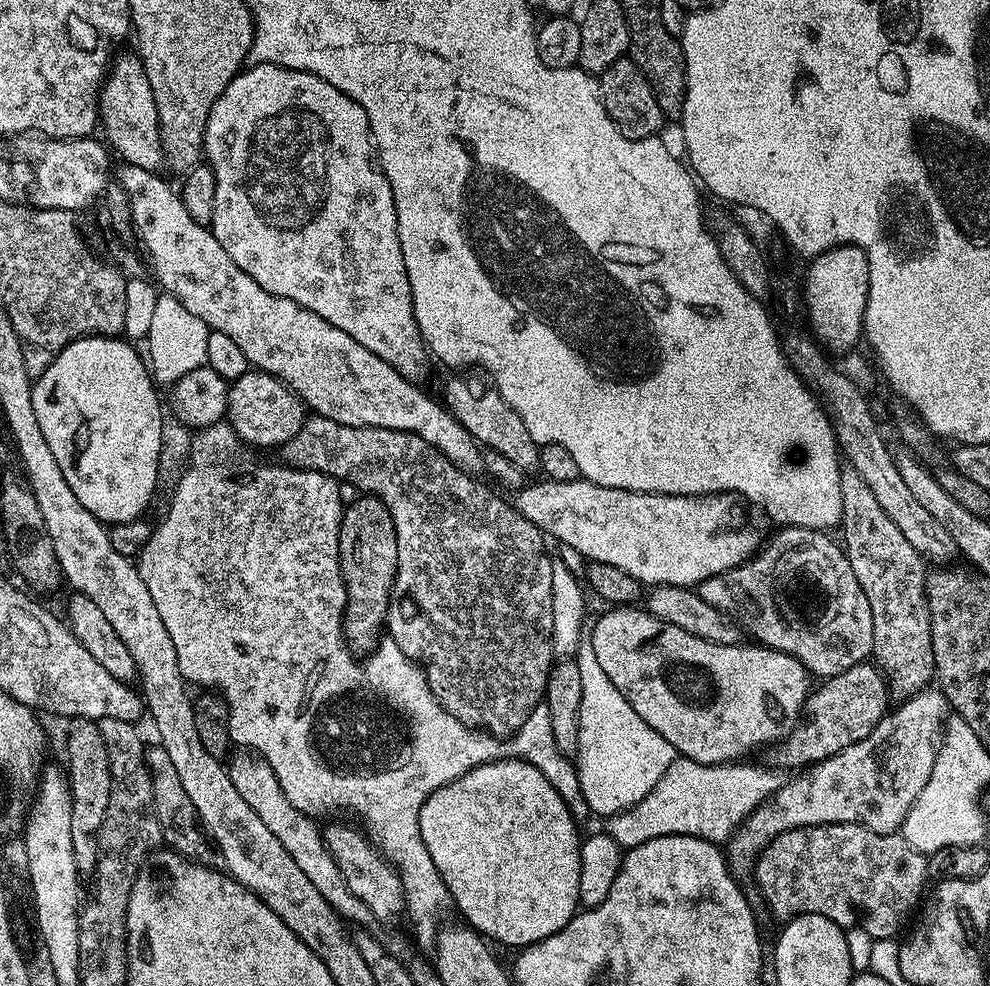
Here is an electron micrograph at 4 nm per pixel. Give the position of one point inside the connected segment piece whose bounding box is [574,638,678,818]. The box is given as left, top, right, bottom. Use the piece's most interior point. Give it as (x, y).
(619, 759)

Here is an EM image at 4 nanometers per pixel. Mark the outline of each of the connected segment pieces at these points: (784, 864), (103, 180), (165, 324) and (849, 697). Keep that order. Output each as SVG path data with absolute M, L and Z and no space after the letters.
M815 824L809 828L791 828L782 834L778 834L756 858L754 865L754 877L756 876L756 884L760 887L760 896L768 903L768 908L776 916L784 916L783 918L791 918L801 916L802 914L822 914L822 918L830 918L830 922L834 922L839 928L851 930L851 928L861 928L873 939L891 939L895 937L900 928L905 924L910 914L913 912L926 882L929 881L928 861L927 857L910 846L906 842L904 836L899 833L890 835L874 834L874 830L870 830L861 824Z
M28 138L24 144L24 156L28 164L36 168L36 193L31 203L38 208L57 208L79 213L80 208L103 197L109 183L108 156L110 152L99 139L54 140Z
M167 294L157 295L146 341L146 363L153 381L160 386L171 386L176 384L178 378L182 378L182 374L205 367L208 363L206 342L209 331L206 322L190 314L190 310L186 310L178 298Z
M865 662L858 666L850 666L850 670L837 676L827 677L821 684L824 685L817 692L815 689L804 701L802 719L792 729L790 735L775 745L776 753L773 754L771 763L777 769L785 770L784 768L792 768L795 764L800 764L799 766L814 765L819 760L825 760L846 750L846 746L854 746L854 742L862 742L862 738L866 738L866 734L870 734L870 730L874 730L874 726L878 726L878 722L889 711L888 682L885 673L881 672L875 663Z

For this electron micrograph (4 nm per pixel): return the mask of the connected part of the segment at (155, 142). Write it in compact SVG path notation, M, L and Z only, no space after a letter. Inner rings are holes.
M129 50L119 56L120 53L111 61L108 75L100 87L98 124L102 132L104 128L103 139L115 155L117 152L121 156L119 159L123 163L142 166L142 170L160 172L166 161L164 146L160 143L158 106L154 102L154 90L150 90L150 78L146 78L146 70L135 51Z

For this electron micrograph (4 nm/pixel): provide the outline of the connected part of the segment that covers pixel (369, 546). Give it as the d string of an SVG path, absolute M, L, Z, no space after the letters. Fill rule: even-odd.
M362 494L345 505L340 517L338 550L346 586L344 640L353 653L368 654L375 649L385 631L388 603L398 566L398 538L394 522L379 498Z

